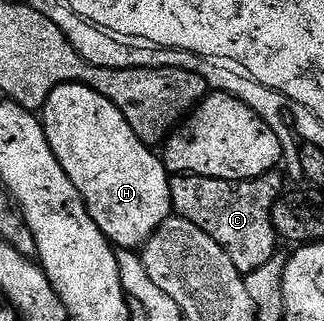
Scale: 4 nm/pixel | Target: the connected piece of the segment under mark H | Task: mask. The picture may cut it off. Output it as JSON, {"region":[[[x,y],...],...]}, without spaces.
{"region":[[[63,83],[46,101],[42,112],[42,122],[46,141],[50,141],[50,149],[62,165],[66,177],[78,189],[84,198],[90,217],[102,229],[102,233],[113,245],[120,249],[140,249],[147,243],[148,238],[163,225],[173,214],[172,194],[170,193],[170,178],[164,167],[164,160],[156,155],[149,144],[143,143],[134,133],[130,121],[102,93],[90,89],[84,83]]]}

